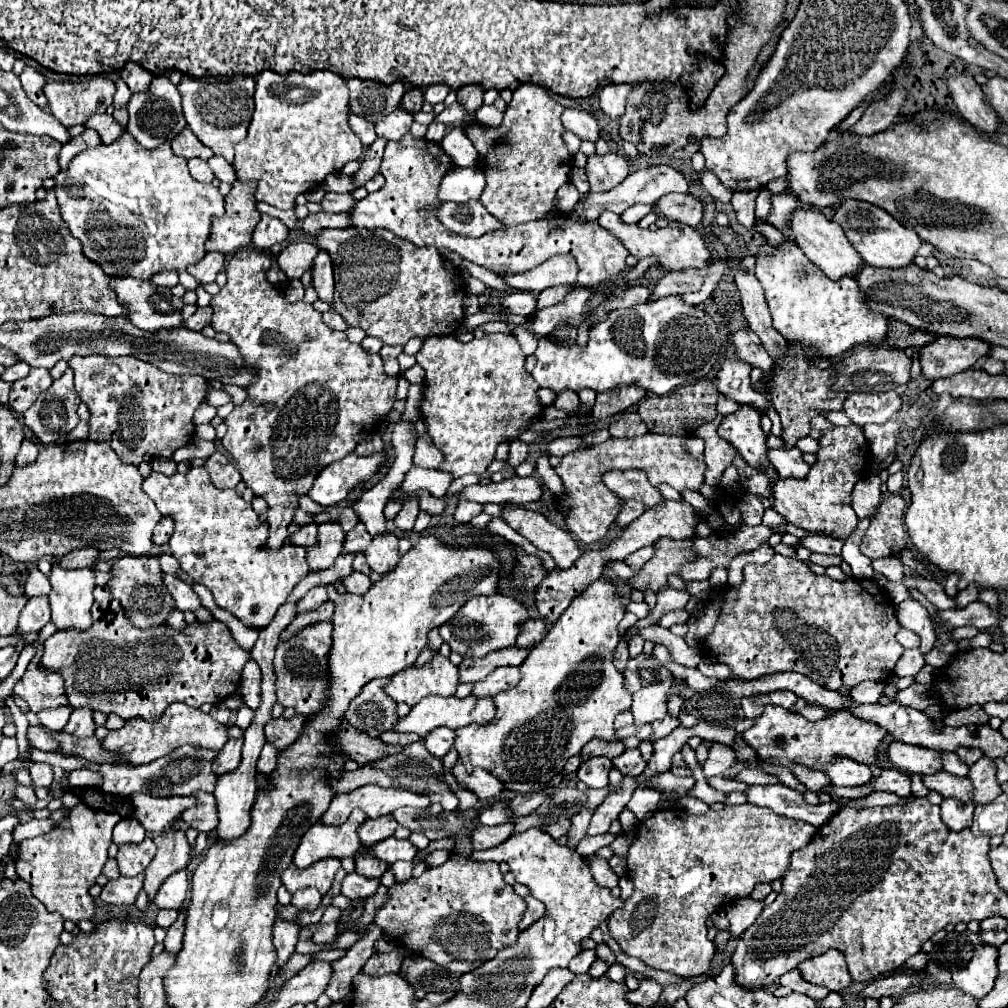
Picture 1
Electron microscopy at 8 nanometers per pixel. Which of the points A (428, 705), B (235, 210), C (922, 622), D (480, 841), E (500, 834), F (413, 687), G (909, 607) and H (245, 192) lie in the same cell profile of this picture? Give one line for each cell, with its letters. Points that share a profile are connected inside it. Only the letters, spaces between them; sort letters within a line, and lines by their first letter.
A
B H
C G
D E
F

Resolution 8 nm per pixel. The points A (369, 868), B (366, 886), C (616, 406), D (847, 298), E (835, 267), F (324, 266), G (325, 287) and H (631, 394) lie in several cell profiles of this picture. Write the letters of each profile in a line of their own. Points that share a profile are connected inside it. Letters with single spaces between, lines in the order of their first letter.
A
B
C H
D
E
F G

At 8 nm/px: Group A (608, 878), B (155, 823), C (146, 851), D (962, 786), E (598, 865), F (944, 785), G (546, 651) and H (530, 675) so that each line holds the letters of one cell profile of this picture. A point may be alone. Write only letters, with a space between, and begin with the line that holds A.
A E
B
C
D F
G H

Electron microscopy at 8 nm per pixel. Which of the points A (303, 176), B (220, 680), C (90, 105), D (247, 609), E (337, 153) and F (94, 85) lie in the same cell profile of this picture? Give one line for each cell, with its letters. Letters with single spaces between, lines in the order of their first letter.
A E
B
C F
D

